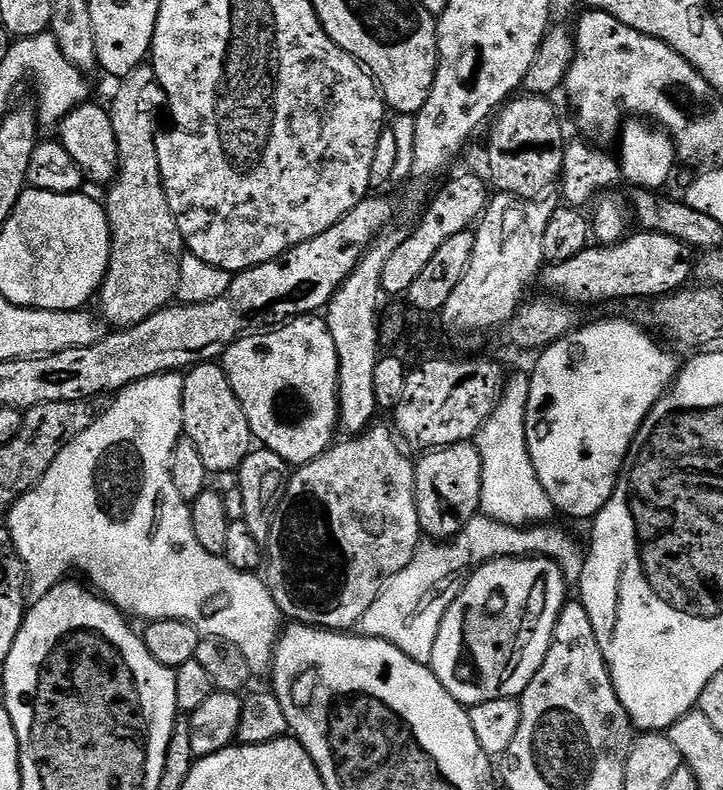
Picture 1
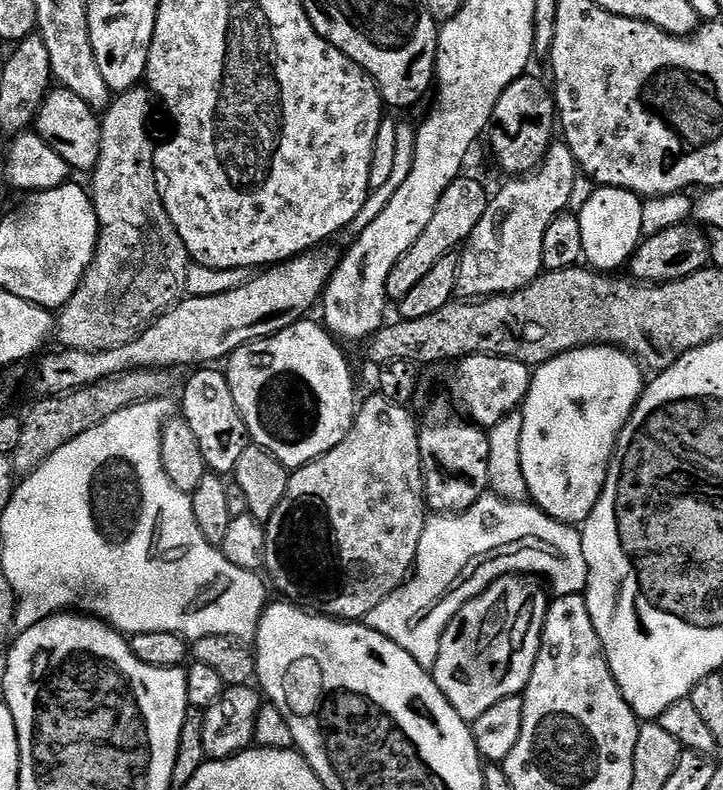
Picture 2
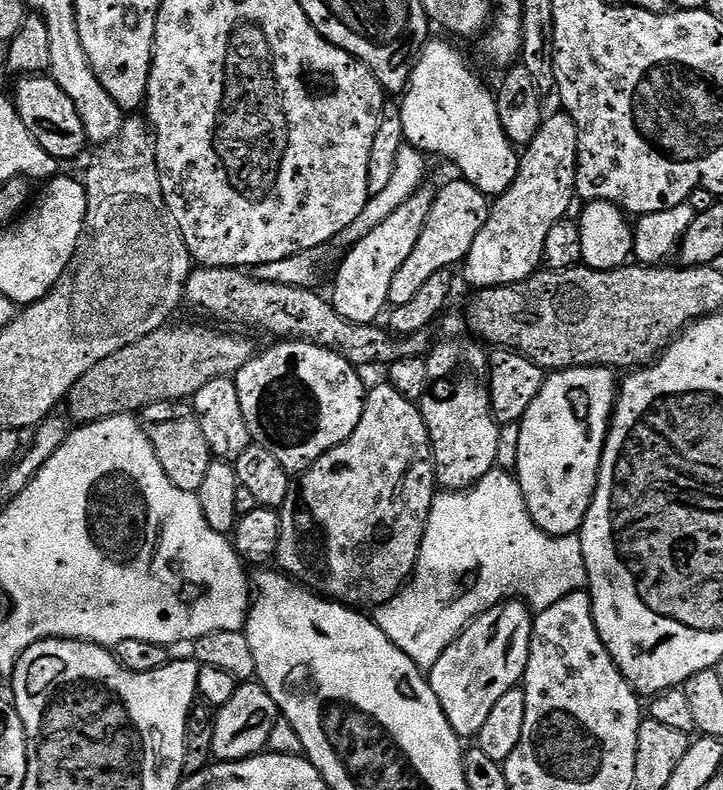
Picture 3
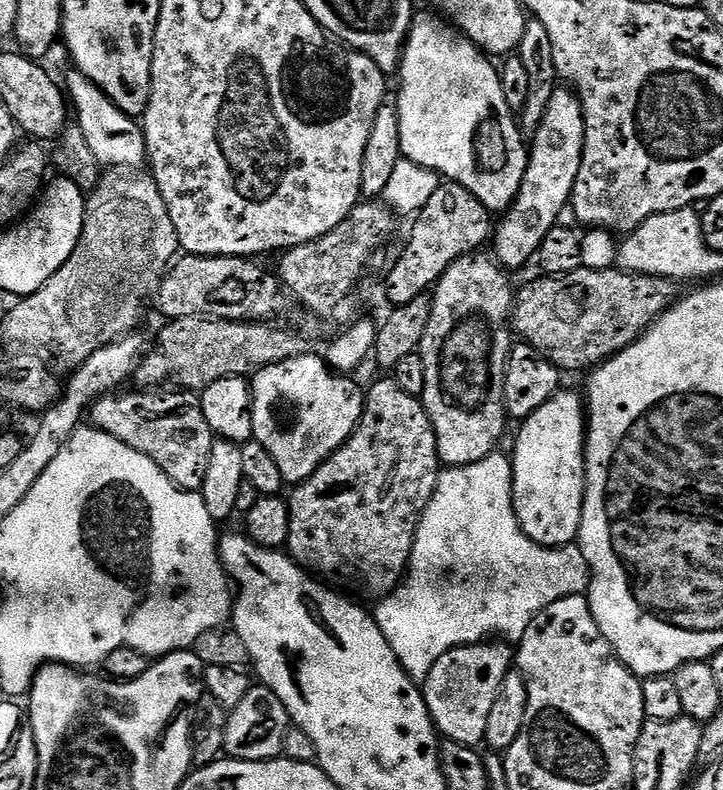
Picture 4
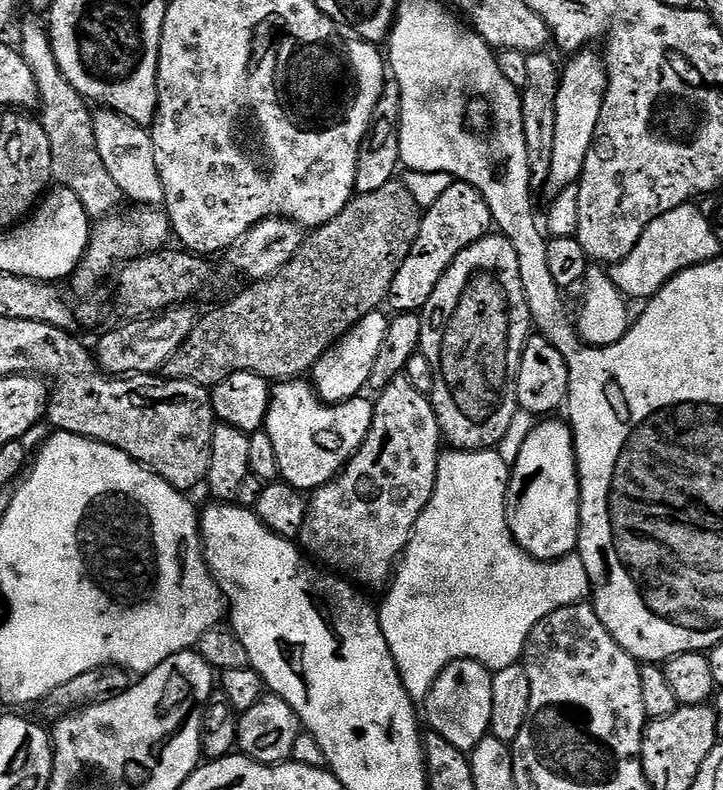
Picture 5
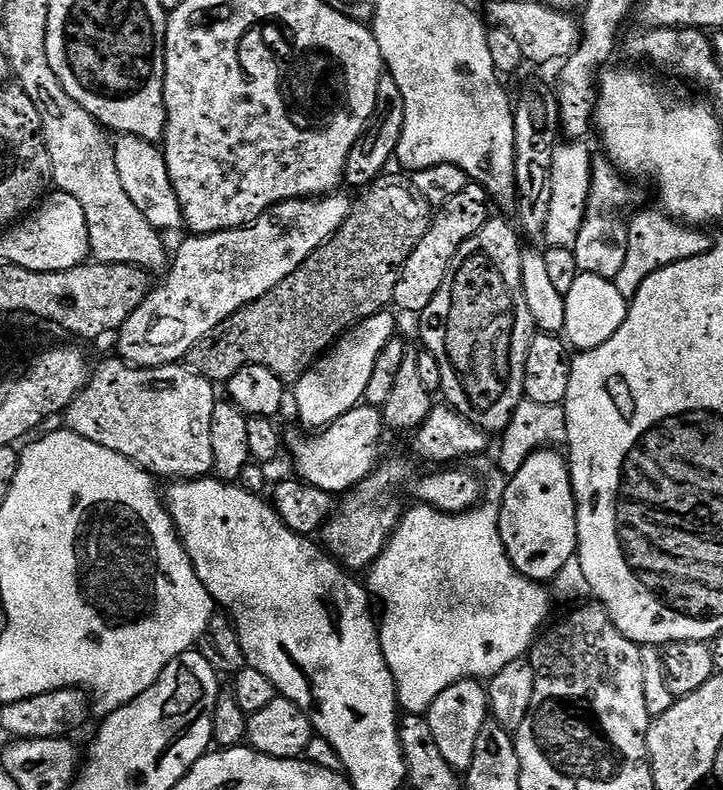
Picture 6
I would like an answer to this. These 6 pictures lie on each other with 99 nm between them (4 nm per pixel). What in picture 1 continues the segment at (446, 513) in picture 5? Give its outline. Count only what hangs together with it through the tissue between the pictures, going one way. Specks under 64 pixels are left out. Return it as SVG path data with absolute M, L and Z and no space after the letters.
M478 514L453 540L421 543L406 570L399 572L384 587L382 594L378 594L374 606L362 614L359 635L390 642L414 662L431 665L438 626L442 626L446 610L450 610L476 569L502 556L552 560L562 570L569 585L579 585L585 553L562 529L552 527L515 528Z

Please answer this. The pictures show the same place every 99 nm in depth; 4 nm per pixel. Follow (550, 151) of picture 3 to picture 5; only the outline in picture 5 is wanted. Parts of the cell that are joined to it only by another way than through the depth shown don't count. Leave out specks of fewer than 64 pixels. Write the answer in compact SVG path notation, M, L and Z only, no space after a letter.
M581 50L571 57L568 65L563 65L560 72L557 105L554 106L554 148L553 161L550 165L547 191L557 194L564 188L575 185L580 179L586 154L590 150L590 142L594 130L598 126L598 118L602 114L602 102L608 89L608 71L604 65L604 57L599 51Z

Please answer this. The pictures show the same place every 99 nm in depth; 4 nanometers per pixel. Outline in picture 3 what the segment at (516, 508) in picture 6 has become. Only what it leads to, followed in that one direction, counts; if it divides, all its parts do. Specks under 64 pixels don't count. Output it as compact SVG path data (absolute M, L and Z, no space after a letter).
M562 368L553 371L538 390L538 396L530 402L530 410L526 410L520 420L518 458L514 475L520 481L520 489L530 518L546 534L575 536L584 526L584 519L598 486L608 425L612 422L612 409L616 406L616 376L617 373L610 368Z

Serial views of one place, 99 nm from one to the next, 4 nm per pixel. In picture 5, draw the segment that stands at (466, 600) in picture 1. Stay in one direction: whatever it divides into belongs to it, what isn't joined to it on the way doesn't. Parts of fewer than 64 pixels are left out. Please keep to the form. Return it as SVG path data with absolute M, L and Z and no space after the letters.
M455 660L438 674L427 700L423 701L422 712L428 715L427 727L442 734L446 742L458 746L458 750L471 753L482 738L489 735L490 706L492 705L493 673L477 660Z

